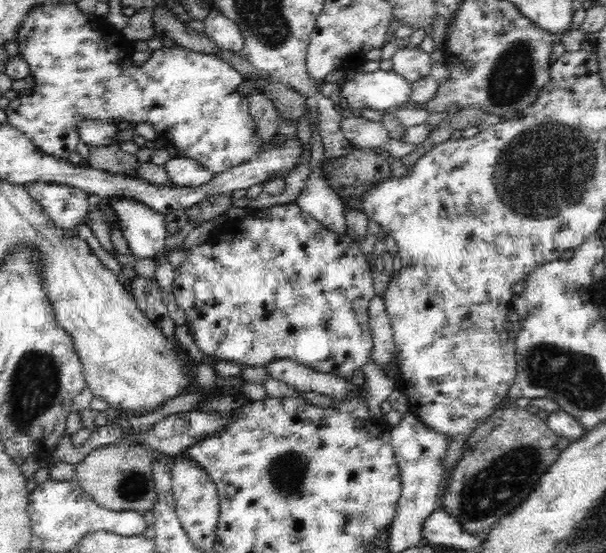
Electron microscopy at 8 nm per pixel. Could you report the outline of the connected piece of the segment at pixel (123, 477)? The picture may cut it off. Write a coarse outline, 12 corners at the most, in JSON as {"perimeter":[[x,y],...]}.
{"perimeter":[[117,441],[49,477],[77,481],[101,507],[155,505],[153,458]]}

